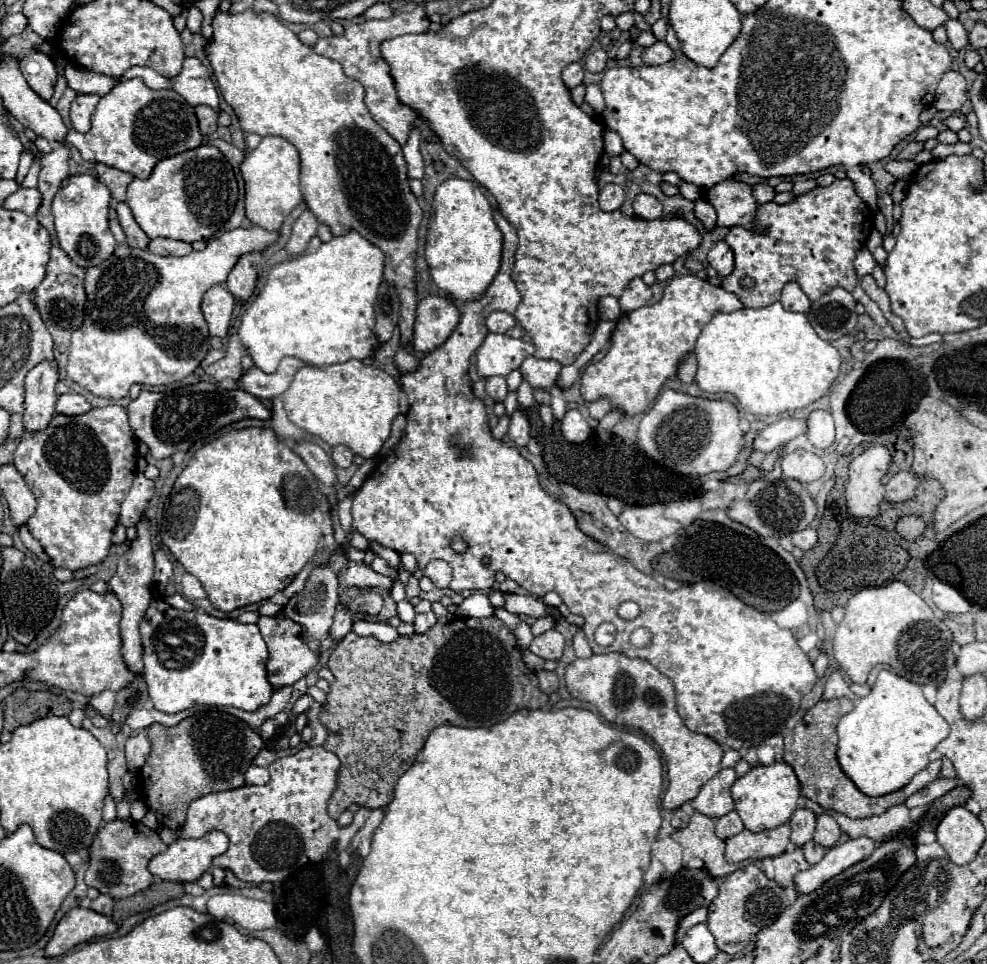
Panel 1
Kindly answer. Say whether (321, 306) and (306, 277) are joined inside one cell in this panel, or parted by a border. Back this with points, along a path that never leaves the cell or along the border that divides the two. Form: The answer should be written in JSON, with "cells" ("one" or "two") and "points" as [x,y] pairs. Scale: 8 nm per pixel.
{"cells":"one","points":[[316,292]]}

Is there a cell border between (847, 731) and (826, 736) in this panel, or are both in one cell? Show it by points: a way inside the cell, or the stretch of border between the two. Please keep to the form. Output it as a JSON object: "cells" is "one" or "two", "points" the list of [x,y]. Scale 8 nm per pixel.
{"cells":"two","points":[[864,696],[864,698],[856,700],[854,710],[840,718],[836,728],[838,735],[837,759],[840,768],[856,786]]}

